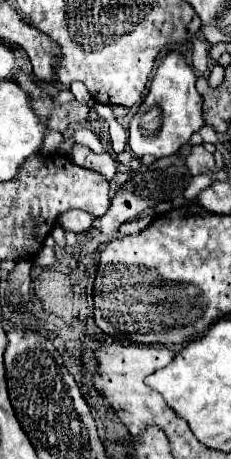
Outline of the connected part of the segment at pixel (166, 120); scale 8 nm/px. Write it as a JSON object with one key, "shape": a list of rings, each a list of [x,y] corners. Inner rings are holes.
{"shape":[[[169,50],[163,56],[151,80],[149,94],[145,96],[143,104],[129,124],[129,146],[137,158],[143,158],[145,154],[151,154],[155,158],[173,156],[191,138],[191,134],[203,126],[203,98],[195,90],[195,80],[197,76],[193,66],[187,64],[185,56],[179,50]]]}

